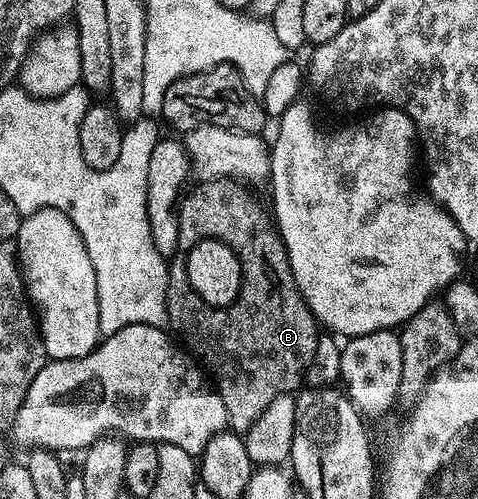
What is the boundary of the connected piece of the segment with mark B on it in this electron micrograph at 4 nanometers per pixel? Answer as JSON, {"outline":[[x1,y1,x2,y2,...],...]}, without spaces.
{"outline":[[206,180,195,186,197,188,192,193,189,191,178,204,180,221,176,252,187,254,202,239,218,239,230,246,241,264,240,296,226,308,211,308,204,304,202,298,196,296,196,292,188,284,184,266,169,267,167,327,179,337,182,344,184,339,183,347,210,373,211,383,222,398,222,406,226,406,228,428,237,434,245,434,276,398,280,395,293,395,305,383,304,375,316,356,318,321,294,282,288,252,280,241,279,231,276,231,271,221,267,221,263,212,256,208,248,194,249,189,235,180]]}

